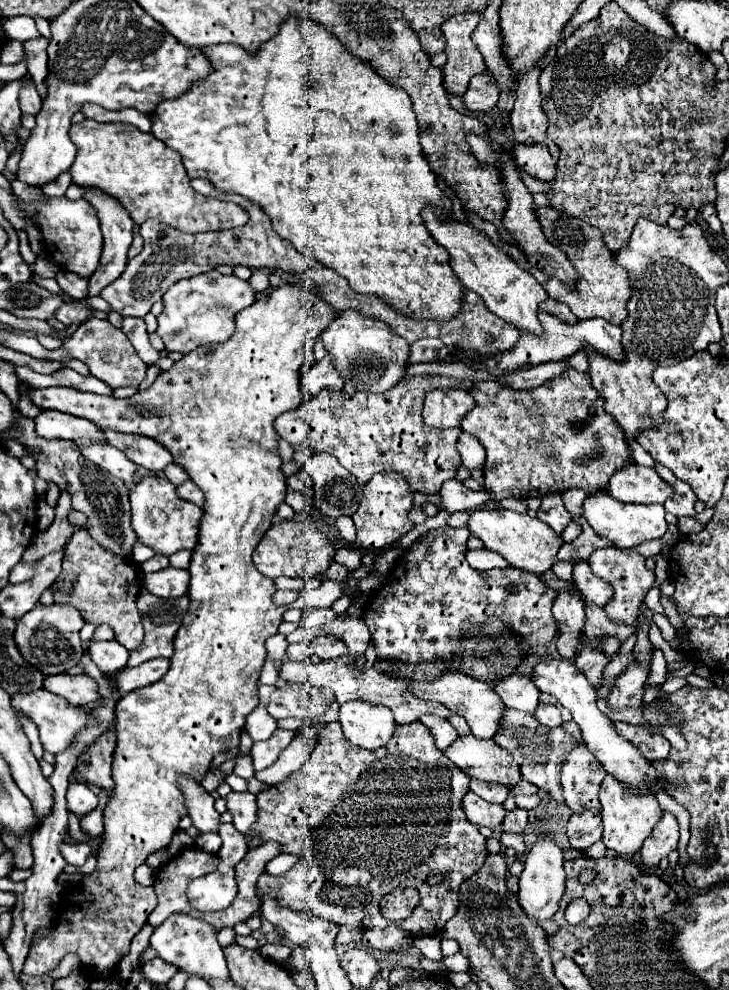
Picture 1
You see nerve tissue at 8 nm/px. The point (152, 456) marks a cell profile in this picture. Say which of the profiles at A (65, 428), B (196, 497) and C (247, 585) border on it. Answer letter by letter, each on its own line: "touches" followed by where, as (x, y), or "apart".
A: touches (103, 434)
B: apart
C: touches (141, 435)

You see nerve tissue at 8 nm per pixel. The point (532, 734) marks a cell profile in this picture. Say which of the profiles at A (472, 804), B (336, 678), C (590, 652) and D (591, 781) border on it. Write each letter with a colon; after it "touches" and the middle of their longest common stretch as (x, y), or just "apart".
A: apart
B: apart
C: apart
D: touches (560, 772)

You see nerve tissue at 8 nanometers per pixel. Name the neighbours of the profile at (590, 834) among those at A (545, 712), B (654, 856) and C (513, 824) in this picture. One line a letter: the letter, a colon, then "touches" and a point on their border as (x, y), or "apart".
A: apart
B: apart
C: apart

